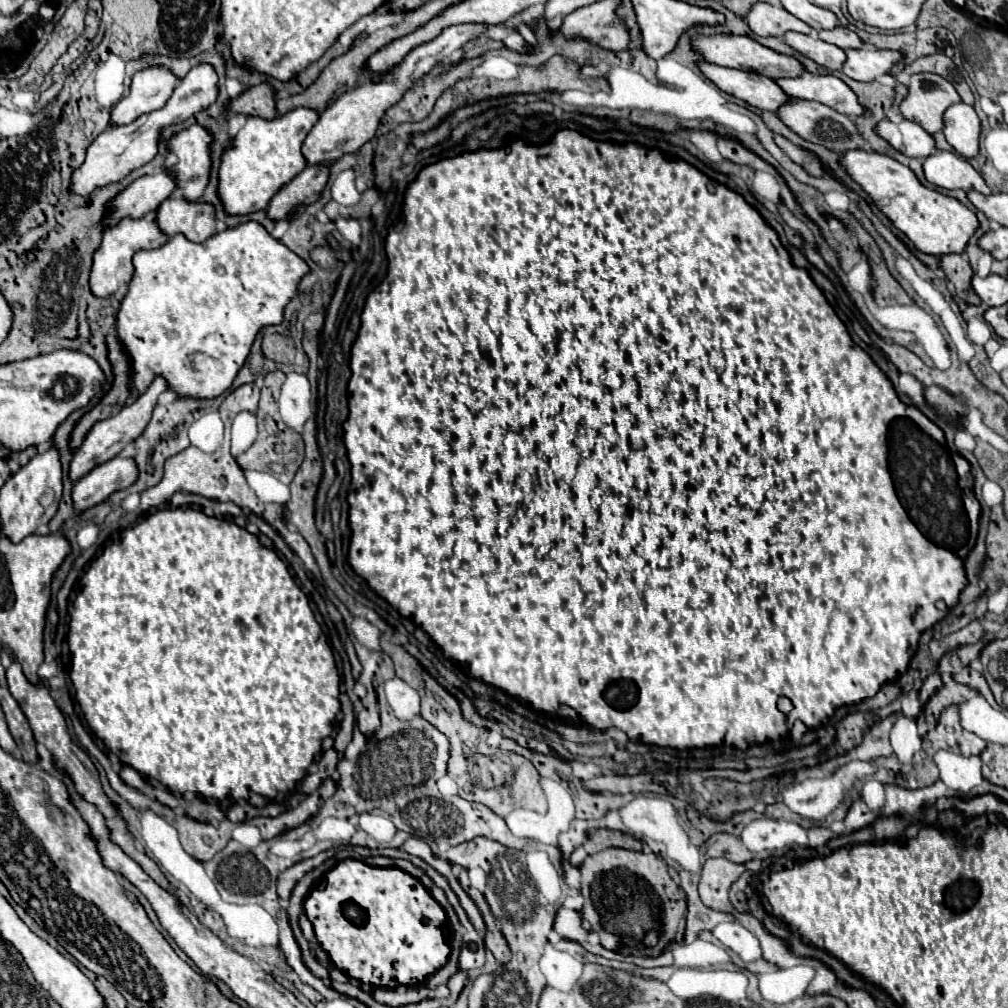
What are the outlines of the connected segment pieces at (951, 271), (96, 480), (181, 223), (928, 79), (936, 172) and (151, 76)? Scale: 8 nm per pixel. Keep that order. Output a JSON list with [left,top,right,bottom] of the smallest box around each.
[[941,253,981,305],[73,457,137,513],[155,197,213,243],[901,73,961,135],[923,151,991,195],[111,67,177,125]]

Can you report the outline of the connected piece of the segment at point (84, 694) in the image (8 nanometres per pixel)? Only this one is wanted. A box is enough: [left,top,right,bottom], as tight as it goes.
[69,509,341,801]

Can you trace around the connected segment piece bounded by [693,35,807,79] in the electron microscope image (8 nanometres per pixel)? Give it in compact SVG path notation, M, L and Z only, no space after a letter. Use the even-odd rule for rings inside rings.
M713 35L713 37L695 37L693 39L693 47L695 51L699 51L703 55L705 61L721 65L721 67L731 67L731 69L747 69L747 71L755 71L761 73L765 77L771 79L781 79L781 77L799 77L803 75L807 69L793 57L793 55L783 55L777 53L757 41L753 41L751 37L735 37L735 35Z

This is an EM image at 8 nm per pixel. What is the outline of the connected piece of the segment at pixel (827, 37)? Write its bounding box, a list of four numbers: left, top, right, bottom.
[819,27,865,49]

